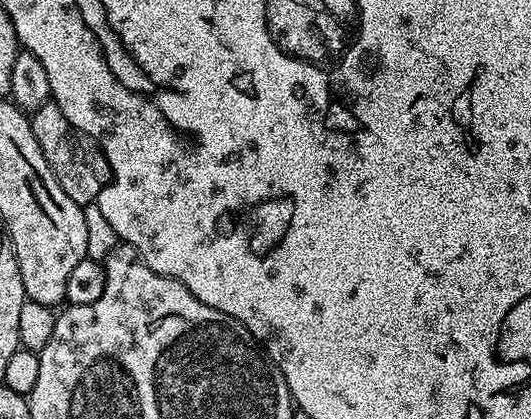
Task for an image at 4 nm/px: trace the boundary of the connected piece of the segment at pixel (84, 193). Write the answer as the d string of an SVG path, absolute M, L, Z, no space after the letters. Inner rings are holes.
M51 100L32 111L29 126L35 132L35 140L39 140L39 148L43 148L51 172L55 172L55 180L59 180L59 188L82 208L96 203L99 192L111 180L109 161L97 141L74 128Z

